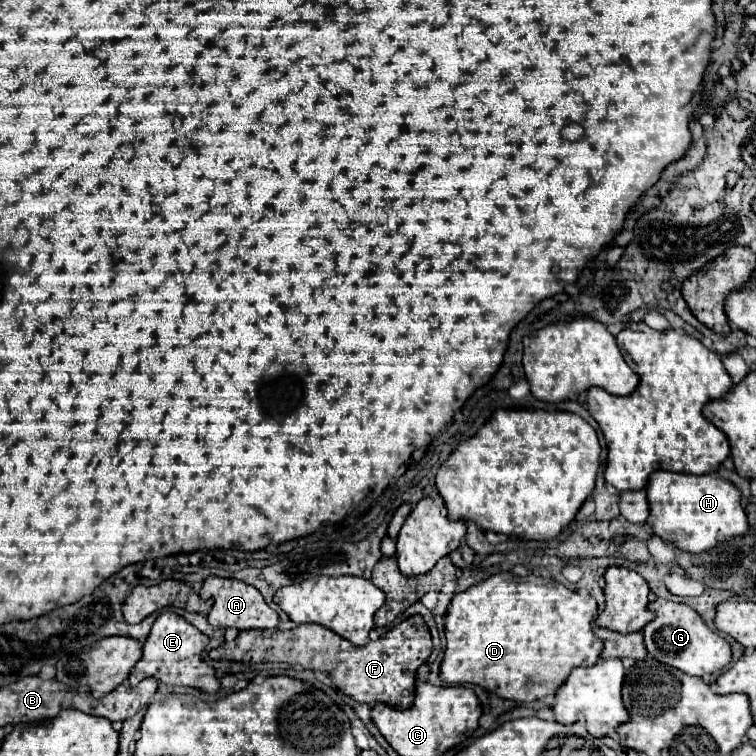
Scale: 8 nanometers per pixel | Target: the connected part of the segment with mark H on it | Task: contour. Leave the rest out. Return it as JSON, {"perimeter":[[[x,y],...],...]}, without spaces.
{"perimeter":[[[654,471],[646,487],[650,503],[648,523],[654,529],[654,535],[666,543],[676,545],[688,553],[710,551],[716,543],[734,539],[748,531],[746,511],[740,505],[740,491],[734,483],[718,477],[716,473],[690,475],[690,473],[672,473],[672,471]]]}

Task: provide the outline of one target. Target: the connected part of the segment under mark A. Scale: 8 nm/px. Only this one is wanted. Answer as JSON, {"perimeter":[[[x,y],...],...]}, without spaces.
{"perimeter":[[[210,575],[202,589],[200,597],[212,597],[214,605],[208,613],[208,623],[214,627],[236,627],[236,629],[274,629],[278,625],[278,613],[262,599],[260,591],[256,587],[250,587],[248,583],[242,583],[238,579],[224,579]]]}

